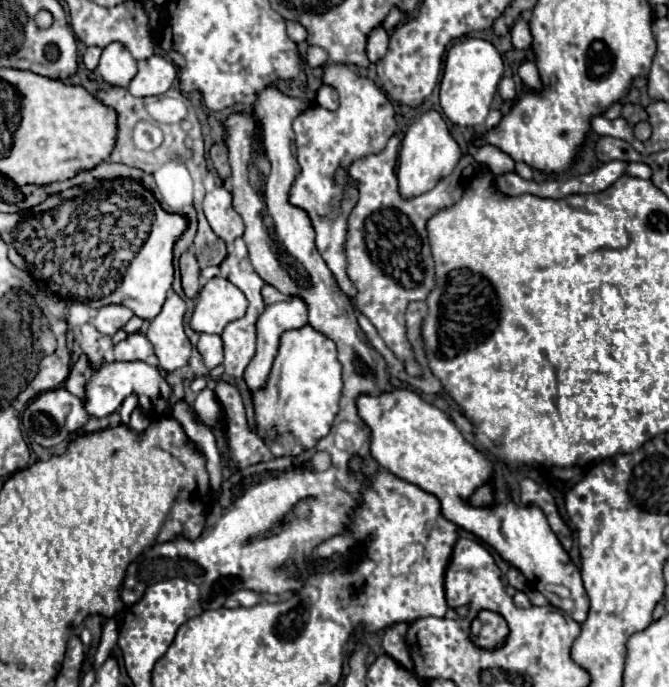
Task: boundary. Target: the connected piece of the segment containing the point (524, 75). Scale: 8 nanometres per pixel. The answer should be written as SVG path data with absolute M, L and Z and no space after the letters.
M525 60L523 64L521 64L521 68L519 68L519 76L521 76L521 80L533 90L533 92L543 92L545 90L545 86L543 86L543 80L539 78L539 70L537 70L537 66L533 64L533 62L529 62L529 60Z

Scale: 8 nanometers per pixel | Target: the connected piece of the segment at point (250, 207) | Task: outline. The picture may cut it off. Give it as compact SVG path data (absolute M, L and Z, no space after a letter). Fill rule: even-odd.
M267 86L257 92L249 110L229 114L223 124L231 166L227 184L231 184L233 208L245 222L243 240L255 272L279 292L303 296L309 306L309 324L337 344L339 362L343 364L343 398L337 422L361 422L355 406L357 398L361 394L381 394L389 386L389 376L383 356L377 354L363 338L365 334L357 324L357 316L347 294L337 286L337 280L319 256L309 214L289 202L291 186L301 172L295 158L295 134L291 124L303 110L305 104L301 100L285 96L275 86ZM267 164L271 164L269 176Z

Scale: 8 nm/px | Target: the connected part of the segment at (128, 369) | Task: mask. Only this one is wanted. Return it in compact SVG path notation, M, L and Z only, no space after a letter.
M111 362L111 364L103 364L99 370L95 370L91 374L91 382L87 386L85 408L91 416L103 418L107 414L113 414L121 406L121 402L131 394L137 394L139 406L149 416L149 420L157 420L157 418L169 414L169 410L171 410L171 402L169 402L171 400L171 386L165 382L159 368L155 368L147 362Z

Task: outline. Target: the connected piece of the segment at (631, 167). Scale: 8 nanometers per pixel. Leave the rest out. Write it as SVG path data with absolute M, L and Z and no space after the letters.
M629 162L627 164L627 174L629 176L637 176L637 178L649 178L651 176L651 168L643 162Z

